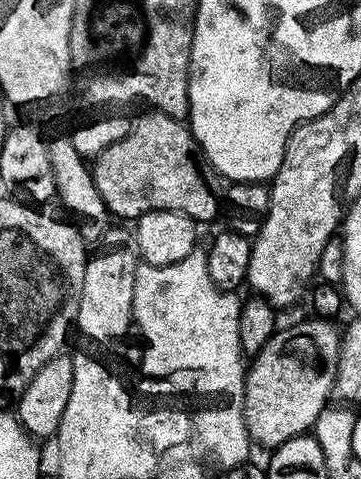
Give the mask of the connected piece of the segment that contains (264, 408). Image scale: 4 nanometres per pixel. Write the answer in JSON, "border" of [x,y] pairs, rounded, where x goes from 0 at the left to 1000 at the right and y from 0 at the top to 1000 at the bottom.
{"border":[[[861,664],[864,668],[842,668],[834,676],[809,676],[801,685],[778,683],[748,706],[748,714],[737,714],[737,722],[726,722],[726,731],[715,731],[715,739],[695,745],[693,758],[684,762],[676,781],[676,871],[681,873],[681,898],[687,900],[690,921],[701,929],[723,927],[740,939],[759,939],[770,931],[781,931],[792,923],[803,923],[803,914],[817,910],[839,910],[861,904],[875,889],[875,877],[892,864],[892,856],[906,848],[909,837],[920,833],[920,808],[931,802],[931,766],[936,764],[936,747],[942,745],[942,706],[945,687],[928,685],[922,670],[909,664]]]}

